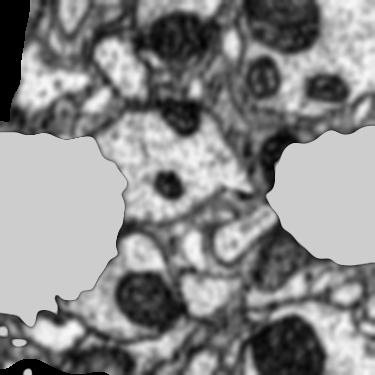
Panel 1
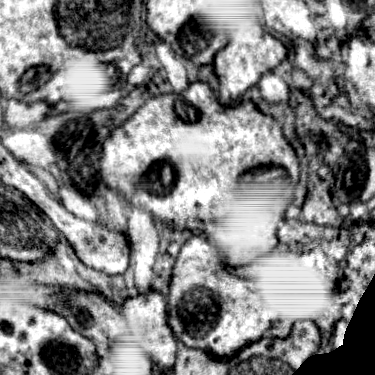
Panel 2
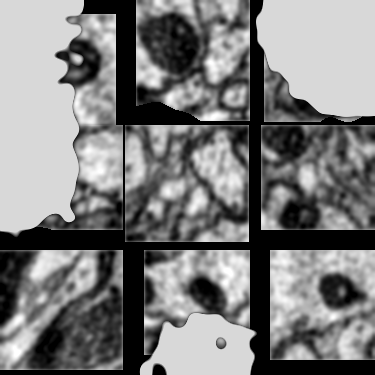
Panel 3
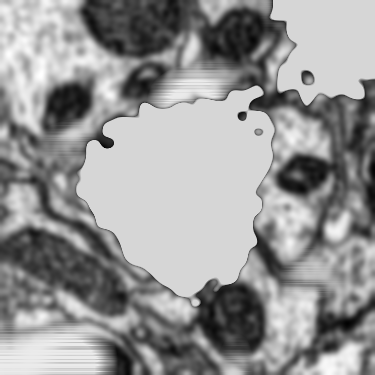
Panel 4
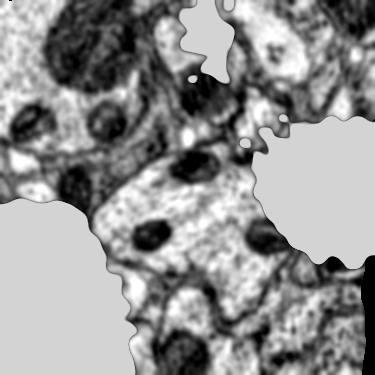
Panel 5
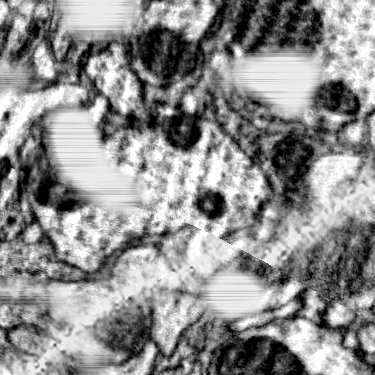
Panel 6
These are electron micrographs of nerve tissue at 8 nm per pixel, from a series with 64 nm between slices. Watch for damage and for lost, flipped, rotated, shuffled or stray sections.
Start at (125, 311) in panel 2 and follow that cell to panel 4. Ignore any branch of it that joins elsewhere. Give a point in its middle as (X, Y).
(179, 306)

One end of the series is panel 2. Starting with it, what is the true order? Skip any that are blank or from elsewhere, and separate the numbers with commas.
2, 3, 5, 6, 1, 4

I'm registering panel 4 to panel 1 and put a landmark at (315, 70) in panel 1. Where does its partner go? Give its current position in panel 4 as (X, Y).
(80, 76)

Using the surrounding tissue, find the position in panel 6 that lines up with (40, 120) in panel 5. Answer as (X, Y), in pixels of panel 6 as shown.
(331, 96)

